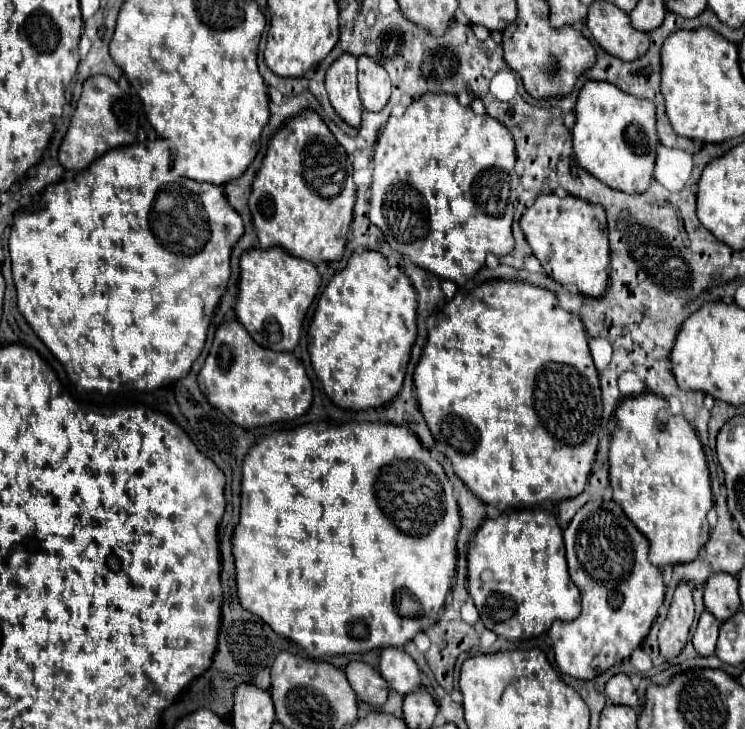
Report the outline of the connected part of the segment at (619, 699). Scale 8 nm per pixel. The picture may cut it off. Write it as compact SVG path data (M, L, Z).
M627 674L613 676L605 686L605 694L613 704L623 704L623 706L631 706L631 708L639 706L637 688L631 684Z

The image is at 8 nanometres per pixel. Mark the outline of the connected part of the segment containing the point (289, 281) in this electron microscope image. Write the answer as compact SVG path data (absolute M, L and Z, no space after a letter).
M281 248L269 252L251 250L241 256L241 278L237 294L237 320L253 340L275 352L293 352L301 338L301 326L311 302L319 292L321 276L307 260L293 258Z

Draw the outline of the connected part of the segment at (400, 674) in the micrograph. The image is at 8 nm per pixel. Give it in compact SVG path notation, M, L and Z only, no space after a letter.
M385 648L379 658L379 672L401 696L407 696L423 686L419 666L403 648Z

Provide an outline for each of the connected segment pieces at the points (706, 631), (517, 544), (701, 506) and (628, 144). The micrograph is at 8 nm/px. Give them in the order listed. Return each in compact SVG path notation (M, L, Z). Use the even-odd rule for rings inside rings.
M707 610L701 614L695 634L693 634L693 646L697 650L699 656L711 656L715 654L715 642L717 642L717 634L719 634L719 620L715 616L711 616Z
M517 510L503 512L495 520L487 518L485 524L481 524L481 528L477 530L475 542L469 546L467 570L469 594L475 600L481 622L487 630L495 632L505 640L529 640L547 632L555 620L571 622L579 616L579 592L569 578L563 532L553 514L541 510Z
M645 392L641 396L621 400L617 408L617 426L611 432L609 478L613 488L613 502L623 508L635 528L649 540L649 560L653 566L665 568L693 562L697 558L699 550L709 538L707 512L713 508L709 468L695 430L685 416L677 416L669 410L665 398L653 396L653 392Z
M585 82L585 86L579 92L575 114L577 114L577 120L571 134L573 134L575 156L581 168L591 172L597 180L601 180L609 188L615 188L627 194L647 192L649 184L653 182L653 168L655 168L655 158L659 148L659 136L655 126L657 122L655 104L647 98L635 98L631 94L625 94L609 82Z

